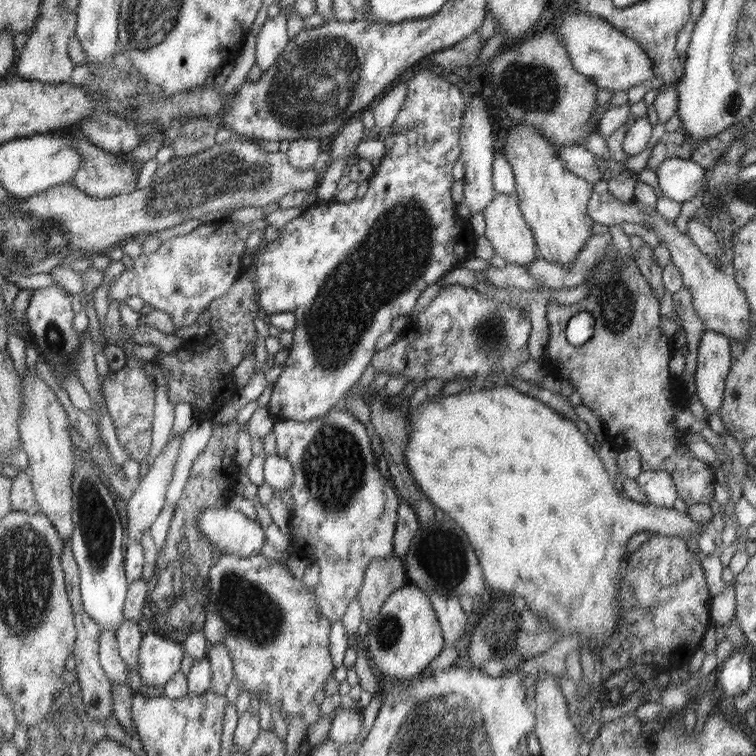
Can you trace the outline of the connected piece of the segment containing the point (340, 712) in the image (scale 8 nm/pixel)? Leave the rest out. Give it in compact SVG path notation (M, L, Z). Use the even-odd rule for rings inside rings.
M339 707L331 716L332 728L329 733L330 740L338 744L351 744L354 748L359 746L363 718L359 709L345 710Z

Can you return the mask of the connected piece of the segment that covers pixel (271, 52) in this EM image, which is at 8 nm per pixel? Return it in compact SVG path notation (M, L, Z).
M282 13L266 19L256 36L255 62L262 72L266 72L276 63L290 42L286 29L287 19Z

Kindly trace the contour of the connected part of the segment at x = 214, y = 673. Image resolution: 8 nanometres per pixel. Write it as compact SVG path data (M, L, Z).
M220 642L208 649L207 660L211 665L211 691L225 695L234 675L233 661L228 648Z

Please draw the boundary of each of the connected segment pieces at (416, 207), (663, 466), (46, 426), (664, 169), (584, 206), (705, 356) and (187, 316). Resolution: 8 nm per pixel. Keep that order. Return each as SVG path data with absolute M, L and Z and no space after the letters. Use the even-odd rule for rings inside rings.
M425 67L423 70L418 71L417 74L412 75L406 79L408 83L408 90L406 99L404 100L401 109L396 115L392 129L391 136L394 137L394 144L392 148L386 150L386 155L382 157L382 161L374 168L372 176L369 178L370 185L368 192L361 200L352 200L349 204L337 202L336 200L318 200L314 204L304 208L301 216L294 218L294 220L287 222L286 225L279 230L280 236L272 242L264 242L257 248L257 254L251 258L251 262L247 267L253 282L257 285L257 299L259 309L272 316L274 314L288 312L291 313L298 321L297 327L294 330L293 343L289 347L290 355L286 363L283 365L282 373L278 380L272 387L272 393L267 404L267 409L272 415L274 422L283 420L297 420L297 421L312 421L312 418L324 416L326 412L330 412L333 408L340 404L340 398L344 398L350 388L360 380L362 372L366 370L366 366L370 364L370 358L376 352L376 340L390 330L392 320L398 316L408 317L414 306L418 296L422 294L422 290L430 284L434 284L436 280L440 280L446 272L456 269L452 264L461 264L464 262L464 254L466 258L472 256L474 250L474 242L476 236L472 234L472 228L468 228L466 219L459 218L456 215L457 208L456 202L452 199L452 166L458 160L462 151L462 142L459 138L463 132L464 114L468 108L468 94L461 88L450 83L442 74L434 72L432 68Z
M608 250L602 260L596 264L596 268L588 274L586 285L590 294L582 302L572 305L562 305L550 302L547 305L546 317L549 324L549 339L545 348L545 366L548 372L562 380L567 380L581 396L581 404L592 410L593 414L602 422L605 428L606 442L614 449L626 451L635 449L641 455L642 471L666 471L671 474L674 484L677 486L677 496L686 505L704 502L709 504L714 496L715 473L708 463L698 459L688 452L686 443L682 438L686 434L676 427L676 410L670 406L676 406L676 402L682 398L682 394L676 394L668 370L670 362L670 350L672 344L664 336L660 327L660 298L652 291L643 273L638 272L636 262L630 260L622 262L612 250ZM580 312L588 312L594 316L594 334L588 342L580 346L574 346L566 338L566 325L568 321Z
M28 370L22 378L24 411L20 411L19 432L22 437L20 449L30 462L29 474L34 482L35 499L40 510L50 517L60 532L64 543L72 538L72 473L74 473L74 448L68 434L68 414L56 397L56 391L36 373Z
M664 160L655 173L664 196L675 202L691 201L706 188L706 169L692 160Z
M514 123L506 130L503 153L515 172L516 196L524 220L533 230L539 256L564 266L576 260L580 250L587 246L593 236L594 221L588 214L595 188L563 165L556 147L558 145L548 140L548 136L538 132L534 126Z
M706 329L698 345L694 378L695 392L706 408L708 418L720 412L731 362L729 338L720 332Z
M220 221L202 224L193 232L176 236L152 252L150 256L141 254L134 258L132 268L124 271L111 282L108 294L109 304L124 301L131 296L139 296L154 310L170 315L175 327L182 328L197 323L197 318L214 299L227 294L240 276L242 254L246 238L252 232L252 222Z

